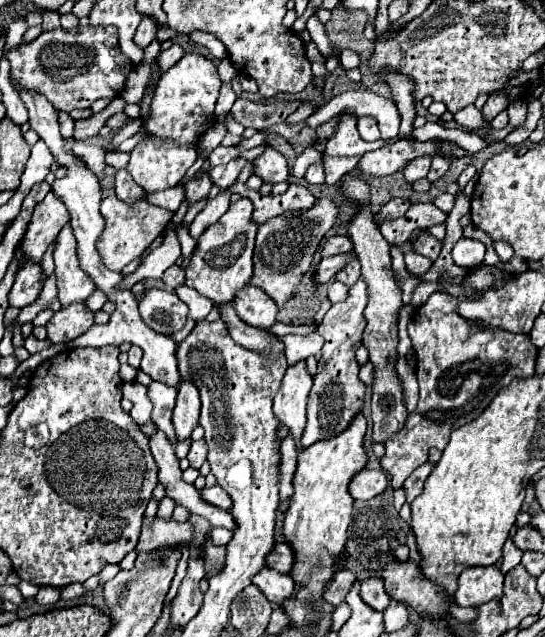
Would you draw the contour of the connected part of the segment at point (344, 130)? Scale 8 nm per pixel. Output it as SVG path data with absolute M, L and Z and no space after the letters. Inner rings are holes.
M344 114L340 123L338 123L338 131L328 139L326 145L326 155L334 155L334 157L344 157L344 155L364 155L368 151L381 148L382 146L393 143L402 139L397 135L393 139L379 139L374 142L367 142L358 135L356 129L357 117L354 114Z

